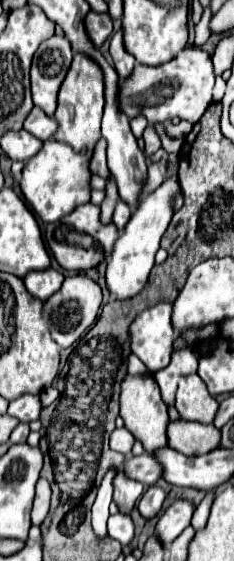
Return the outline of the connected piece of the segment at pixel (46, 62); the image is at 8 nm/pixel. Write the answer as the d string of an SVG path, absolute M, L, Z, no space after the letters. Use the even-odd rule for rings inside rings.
M53 35L43 41L33 57L31 65L31 93L33 103L41 107L49 117L55 117L57 91L69 71L73 53L65 35Z

